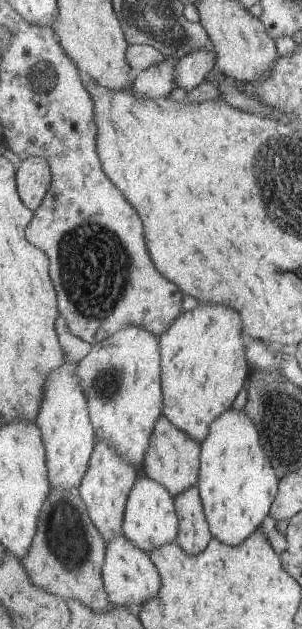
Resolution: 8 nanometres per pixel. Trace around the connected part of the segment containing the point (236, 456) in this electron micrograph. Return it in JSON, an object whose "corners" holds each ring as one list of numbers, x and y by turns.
{"corners":[[244,409,227,410,213,422,209,437,201,446,201,477,198,485,207,521,214,537,220,538,222,542,230,546,241,545,248,539,250,534,264,522,264,518,270,514,274,499,278,496,279,479,276,470,265,455,260,431]]}

